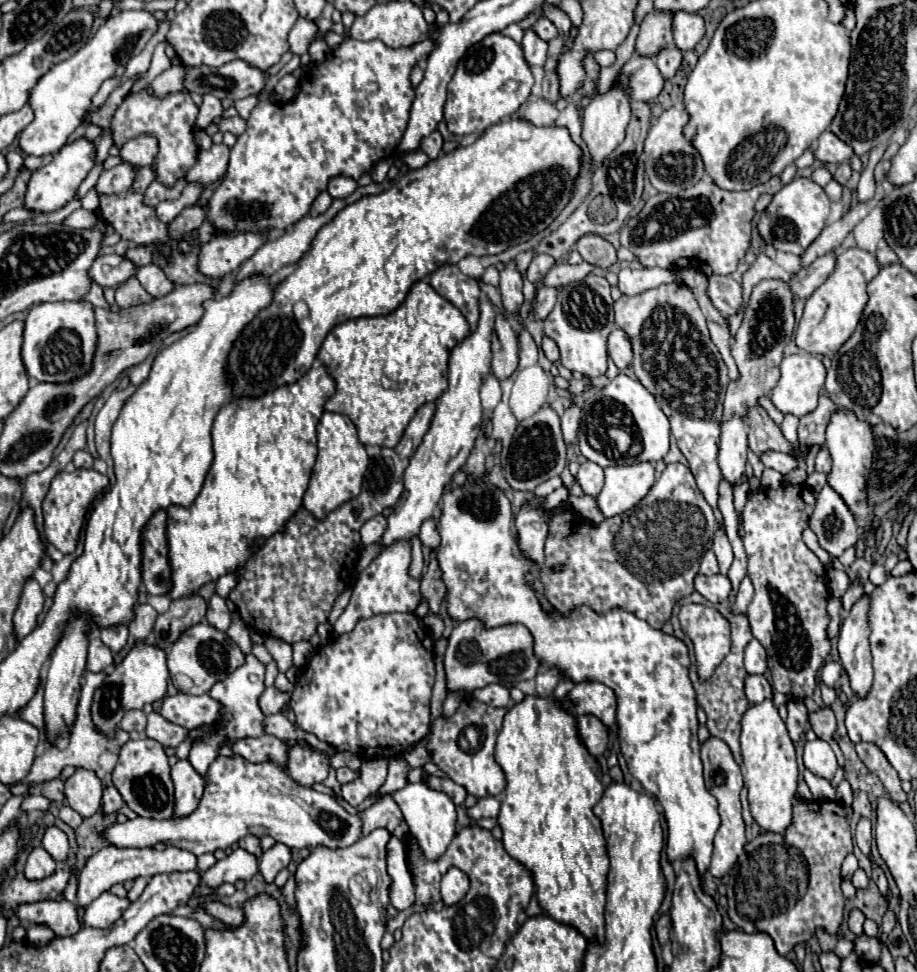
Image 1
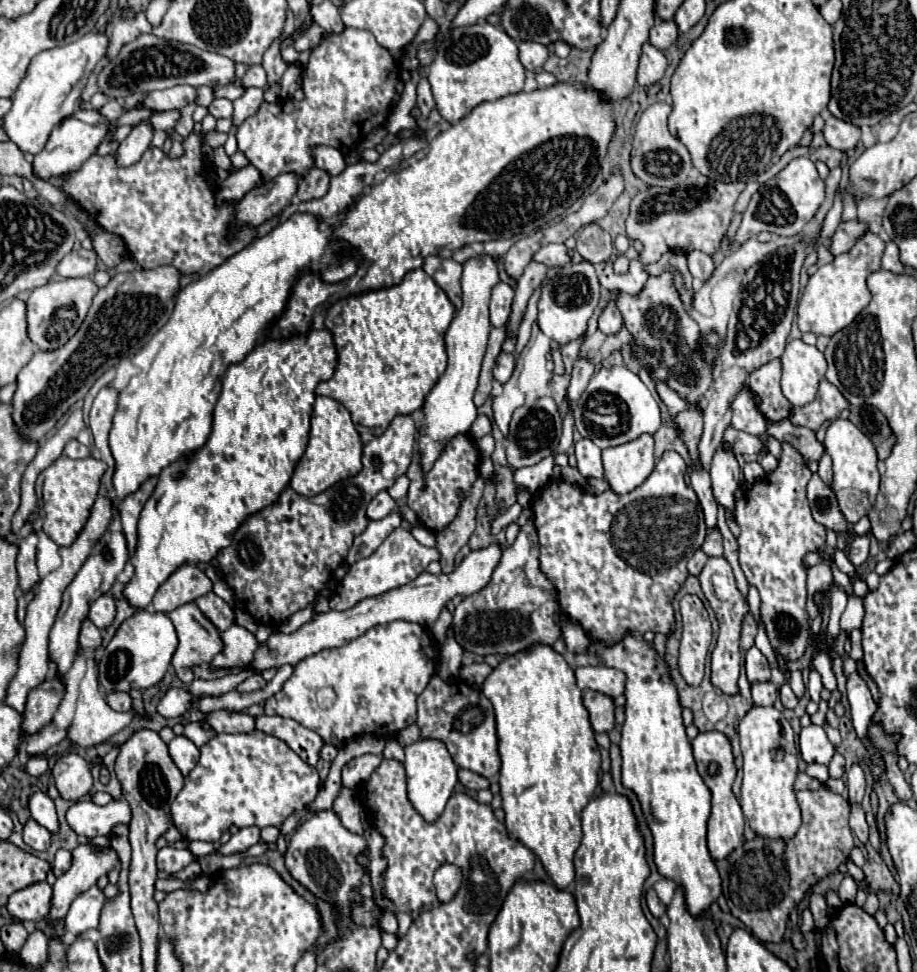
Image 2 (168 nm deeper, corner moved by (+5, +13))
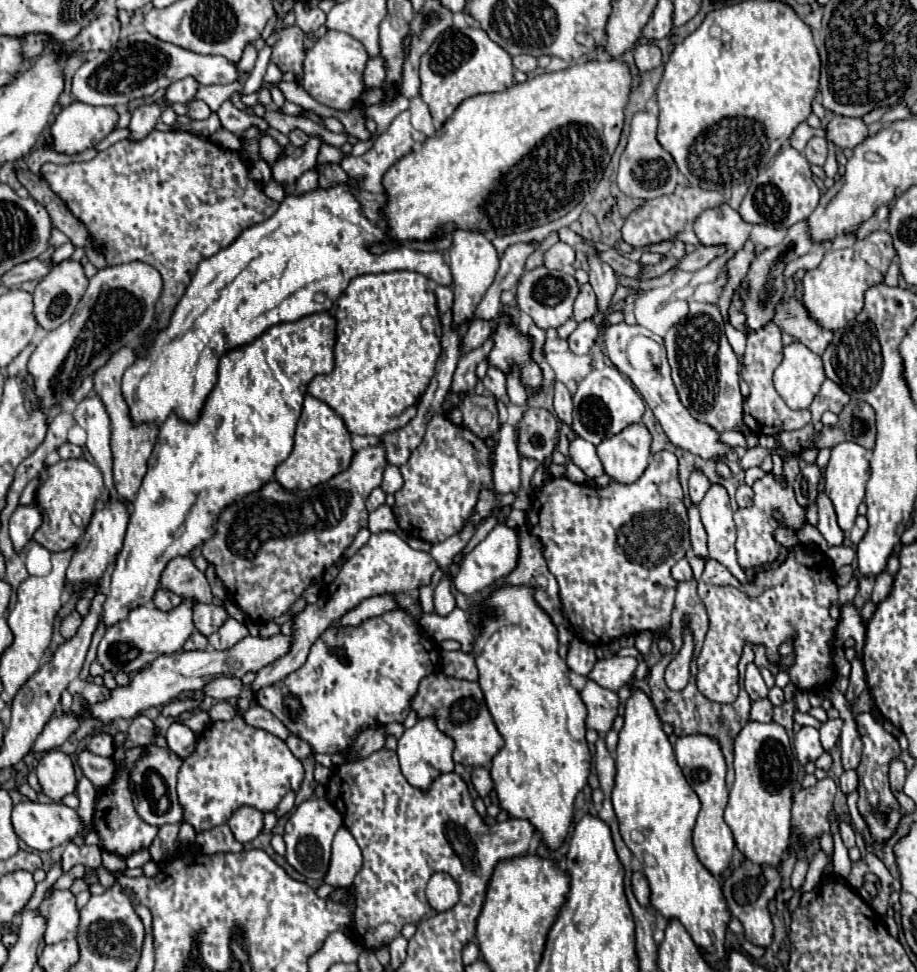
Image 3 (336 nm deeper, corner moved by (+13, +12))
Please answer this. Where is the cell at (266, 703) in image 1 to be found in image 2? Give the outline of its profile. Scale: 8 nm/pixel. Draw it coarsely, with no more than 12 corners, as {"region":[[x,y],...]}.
{"region":[[259,673],[239,683],[239,693],[249,693],[265,687],[265,679]]}

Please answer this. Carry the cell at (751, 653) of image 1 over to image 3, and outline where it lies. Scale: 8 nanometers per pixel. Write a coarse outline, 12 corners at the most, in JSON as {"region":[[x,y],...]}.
{"region":[[753,662],[745,670],[745,690],[751,700],[769,692]]}

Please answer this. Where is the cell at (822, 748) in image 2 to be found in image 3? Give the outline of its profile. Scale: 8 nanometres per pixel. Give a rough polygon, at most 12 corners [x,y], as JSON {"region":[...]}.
{"region":[[803,726],[793,746],[801,764],[815,762],[825,752],[819,730]]}

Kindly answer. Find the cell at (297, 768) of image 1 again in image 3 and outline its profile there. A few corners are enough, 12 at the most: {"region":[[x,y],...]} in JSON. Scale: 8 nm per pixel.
{"region":[[259,704],[243,712],[245,724],[281,740],[291,734],[277,716]]}

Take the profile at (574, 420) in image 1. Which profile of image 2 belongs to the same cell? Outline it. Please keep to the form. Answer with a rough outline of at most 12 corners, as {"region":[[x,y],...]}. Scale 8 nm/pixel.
{"region":[[579,357],[573,363],[569,399],[577,403],[595,365]]}

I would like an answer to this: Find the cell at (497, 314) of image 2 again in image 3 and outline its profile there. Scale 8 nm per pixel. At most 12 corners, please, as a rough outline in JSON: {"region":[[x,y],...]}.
{"region":[[475,318],[463,338],[463,352],[481,346],[493,330],[491,320]]}

